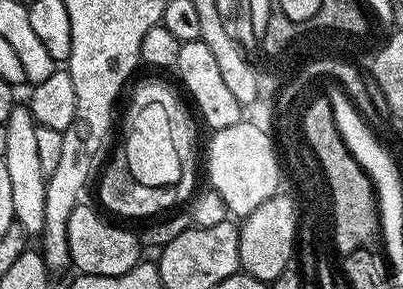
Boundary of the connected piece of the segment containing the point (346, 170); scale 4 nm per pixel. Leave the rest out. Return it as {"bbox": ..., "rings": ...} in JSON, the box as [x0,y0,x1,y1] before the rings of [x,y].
{"bbox":[310,138,379,255],"rings":[[[310,138],[312,146],[320,154],[330,188],[336,202],[336,234],[332,237],[332,246],[339,251],[339,255],[350,252],[369,249],[376,240],[378,234],[379,209],[377,207],[377,196],[372,181],[359,166],[358,162],[346,148],[343,138]]]}

